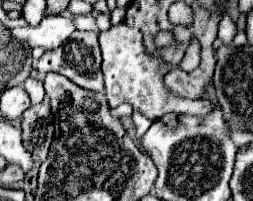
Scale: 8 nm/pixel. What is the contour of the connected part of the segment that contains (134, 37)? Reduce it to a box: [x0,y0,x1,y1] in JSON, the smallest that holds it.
[100,23,214,119]

